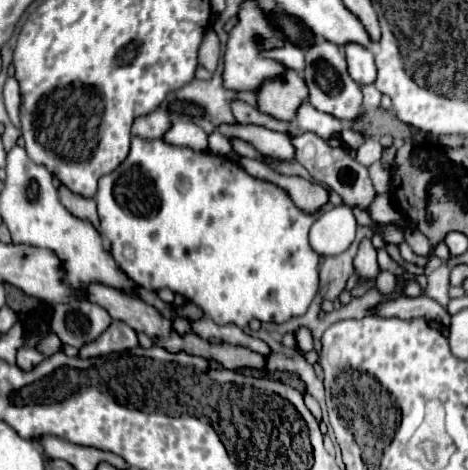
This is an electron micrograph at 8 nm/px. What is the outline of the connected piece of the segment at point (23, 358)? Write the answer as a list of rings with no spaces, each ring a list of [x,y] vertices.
[[[23,346],[23,348],[17,350],[17,366],[19,366],[21,370],[31,370],[31,368],[35,368],[43,358],[45,358],[45,356],[43,356],[39,350],[35,350],[35,348]]]

